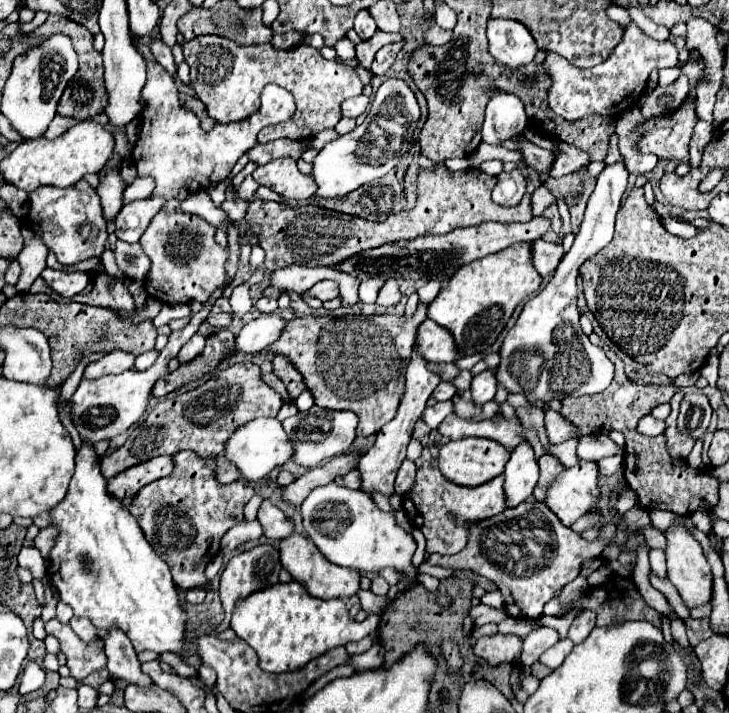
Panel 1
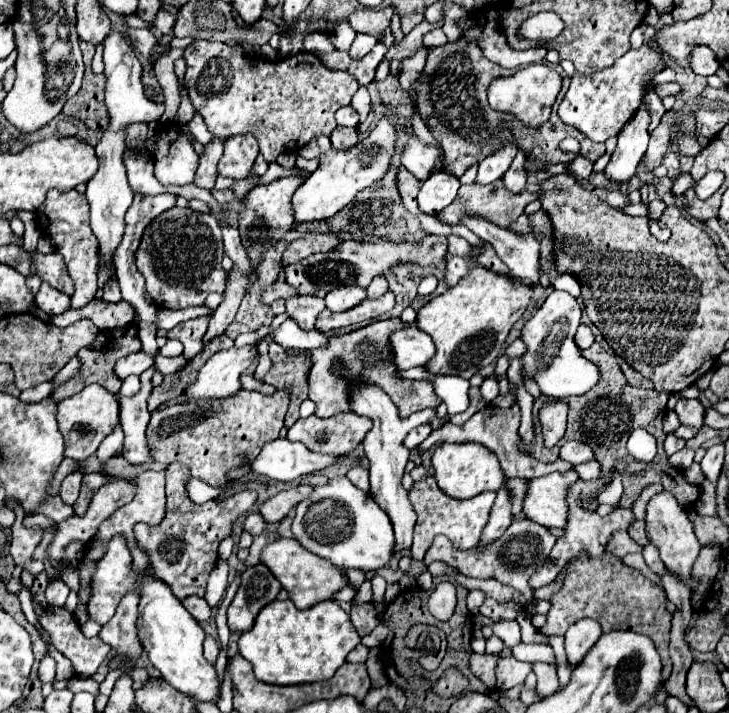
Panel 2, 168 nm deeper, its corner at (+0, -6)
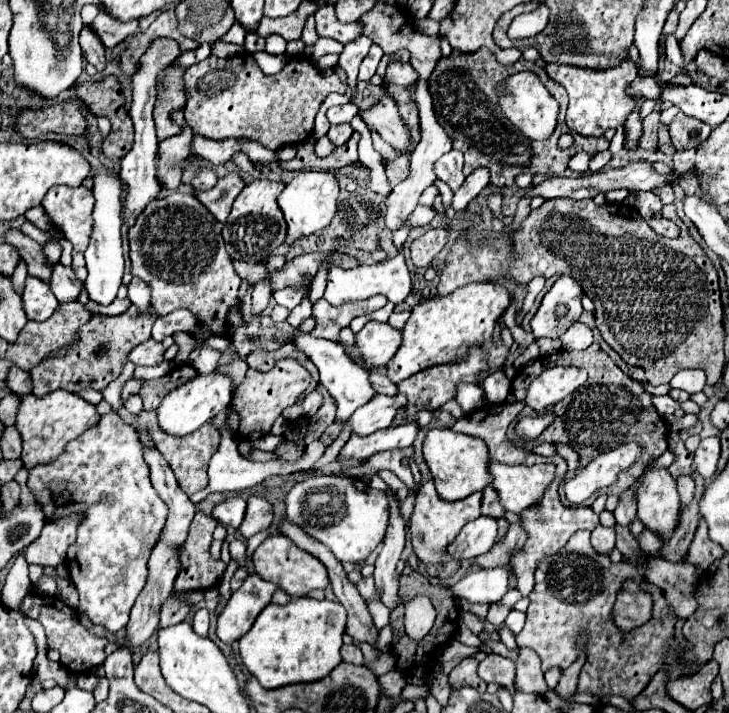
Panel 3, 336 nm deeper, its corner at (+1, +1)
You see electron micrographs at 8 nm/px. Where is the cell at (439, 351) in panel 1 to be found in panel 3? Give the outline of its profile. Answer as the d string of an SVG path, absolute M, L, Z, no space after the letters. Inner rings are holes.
M369 321L357 335L355 345L347 349L349 357L357 361L363 369L383 367L397 353L401 345L401 331L393 329L389 323Z

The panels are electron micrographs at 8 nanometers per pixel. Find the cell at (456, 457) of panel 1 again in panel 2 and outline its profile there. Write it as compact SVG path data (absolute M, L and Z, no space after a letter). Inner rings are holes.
M438 444L432 456L432 466L434 466L434 476L436 482L440 486L442 492L446 492L452 498L474 498L480 492L486 490L498 490L506 476L496 460L496 456L492 456L492 452L488 452L488 448L484 448L482 444Z

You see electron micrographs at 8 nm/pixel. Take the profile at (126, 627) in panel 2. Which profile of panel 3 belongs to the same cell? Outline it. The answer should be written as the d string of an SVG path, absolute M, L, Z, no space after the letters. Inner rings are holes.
M113 411L103 415L95 427L87 429L87 433L79 435L75 441L69 441L67 449L63 449L63 453L55 461L47 465L35 465L29 471L27 487L31 489L35 501L43 507L47 523L69 515L81 517L77 539L69 547L65 559L69 579L81 599L79 611L87 613L91 617L91 623L103 625L109 633L125 629L131 607L147 581L147 557L151 555L151 549L159 539L159 533L167 519L167 505L151 485L149 465L143 459L141 443L135 429Z

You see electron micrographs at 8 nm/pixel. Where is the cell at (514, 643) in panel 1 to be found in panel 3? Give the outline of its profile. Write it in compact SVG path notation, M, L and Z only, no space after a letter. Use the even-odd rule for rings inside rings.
M471 657L463 659L463 661L449 673L451 689L459 689L459 687L469 685L469 687L477 689L479 693L485 693L487 683L485 683L483 679L479 679L479 675L477 675L477 665L479 665L479 663L477 663L475 659L471 659Z

